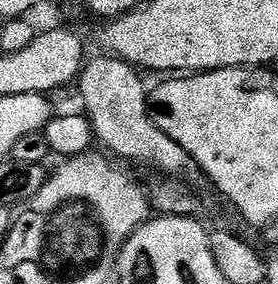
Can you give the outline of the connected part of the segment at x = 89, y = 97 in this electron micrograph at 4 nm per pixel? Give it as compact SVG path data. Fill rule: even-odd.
M100 55L94 60L92 57L82 67L79 77L81 100L85 103L83 112L91 122L96 143L102 144L100 147L106 153L114 157L122 156L117 157L122 161L135 160L139 164L147 164L162 172L165 178L176 178L181 182L202 179L203 173L195 158L191 158L191 154L187 154L187 150L183 150L179 142L175 142L155 126L153 116L149 113L149 92L141 81L142 73L117 56Z

